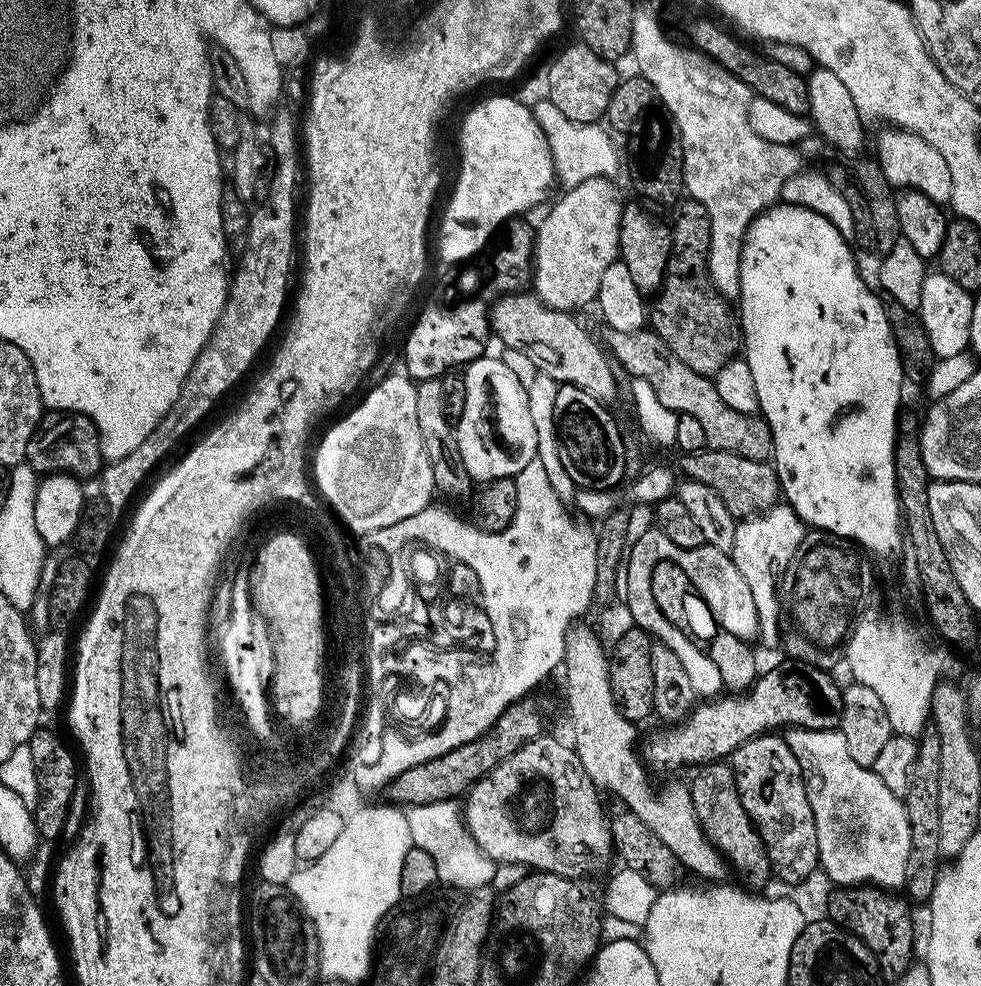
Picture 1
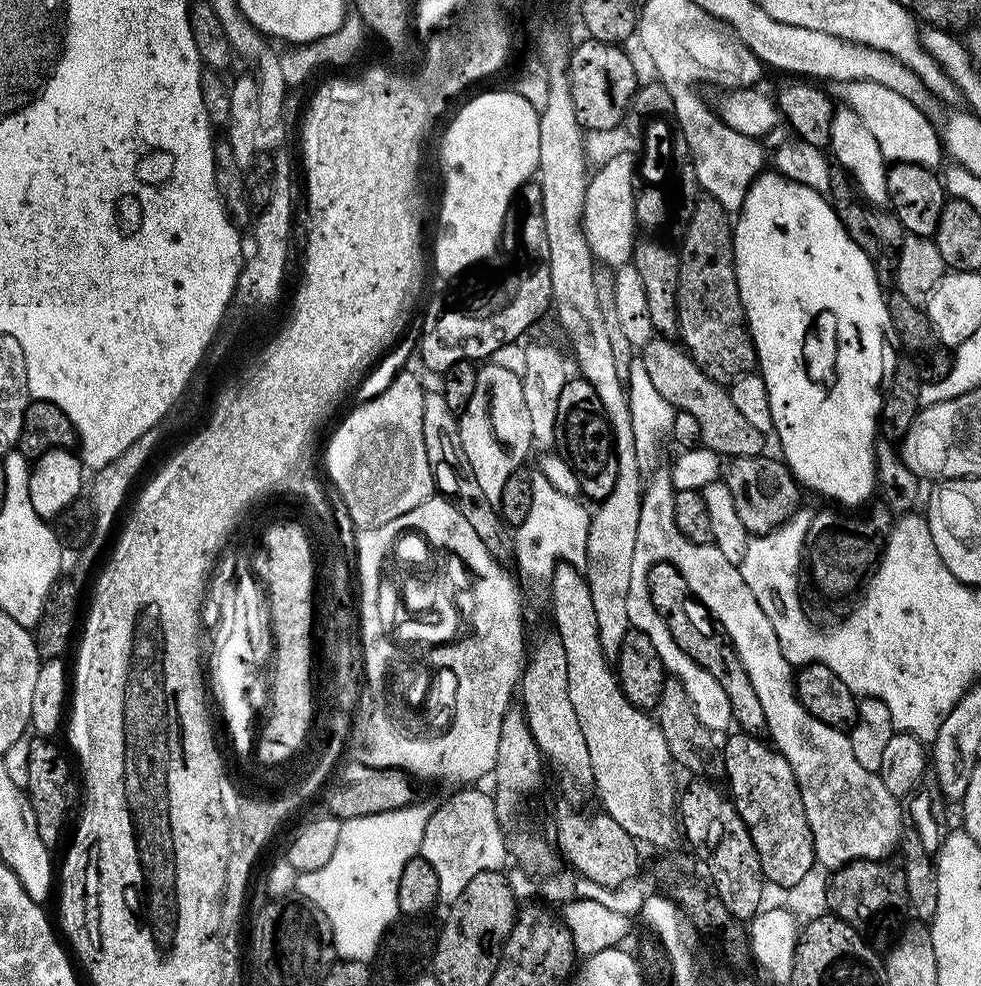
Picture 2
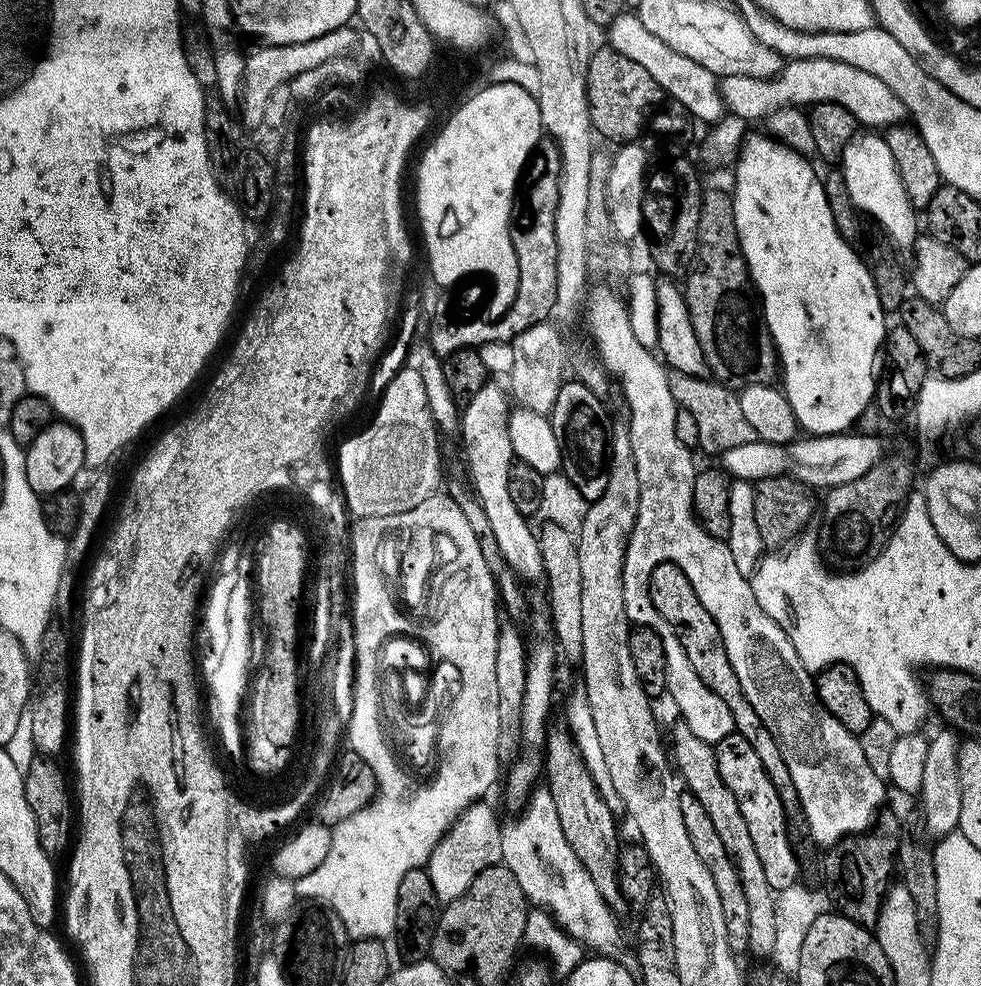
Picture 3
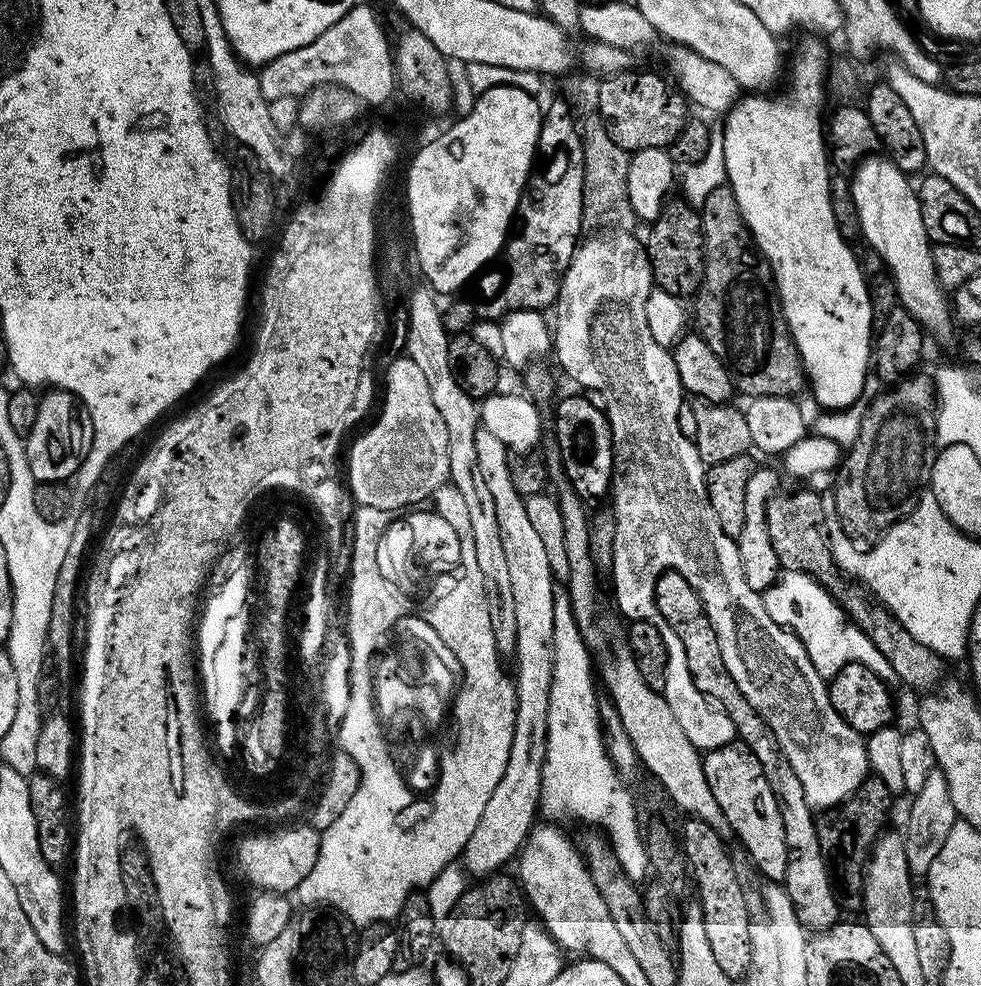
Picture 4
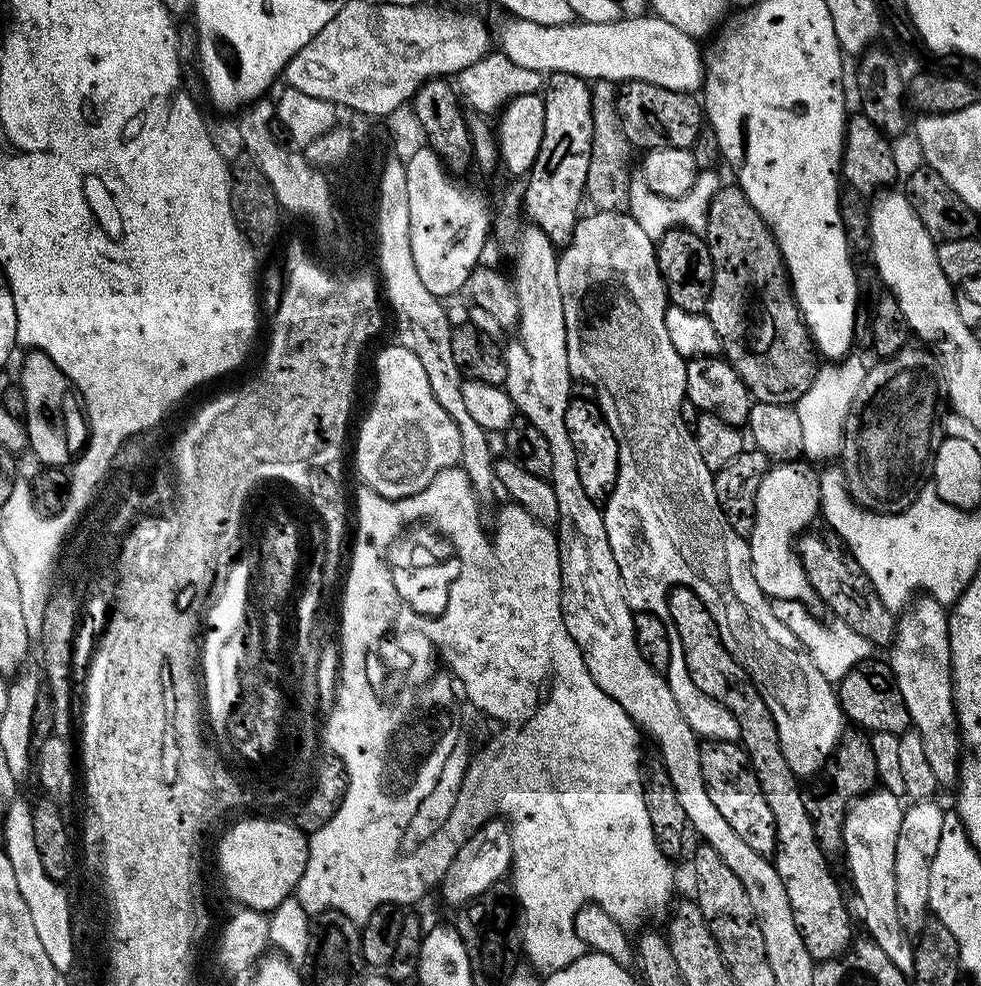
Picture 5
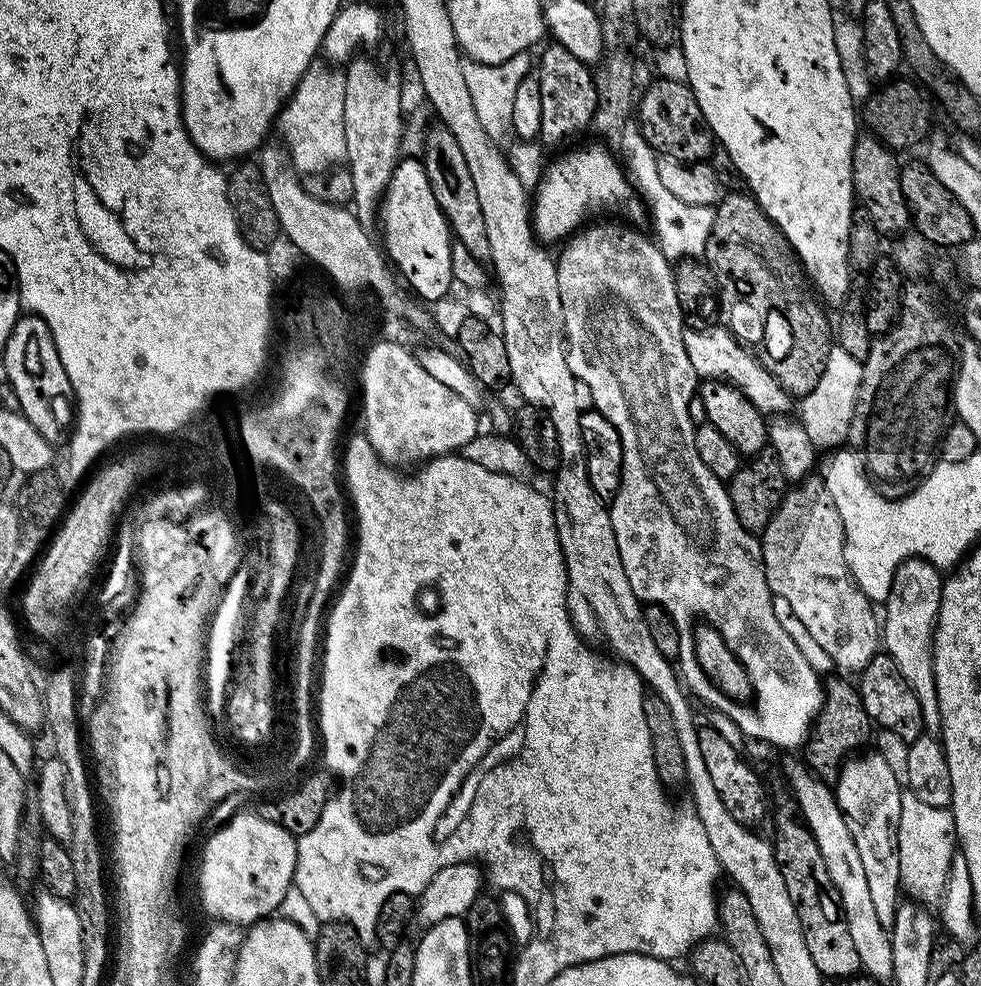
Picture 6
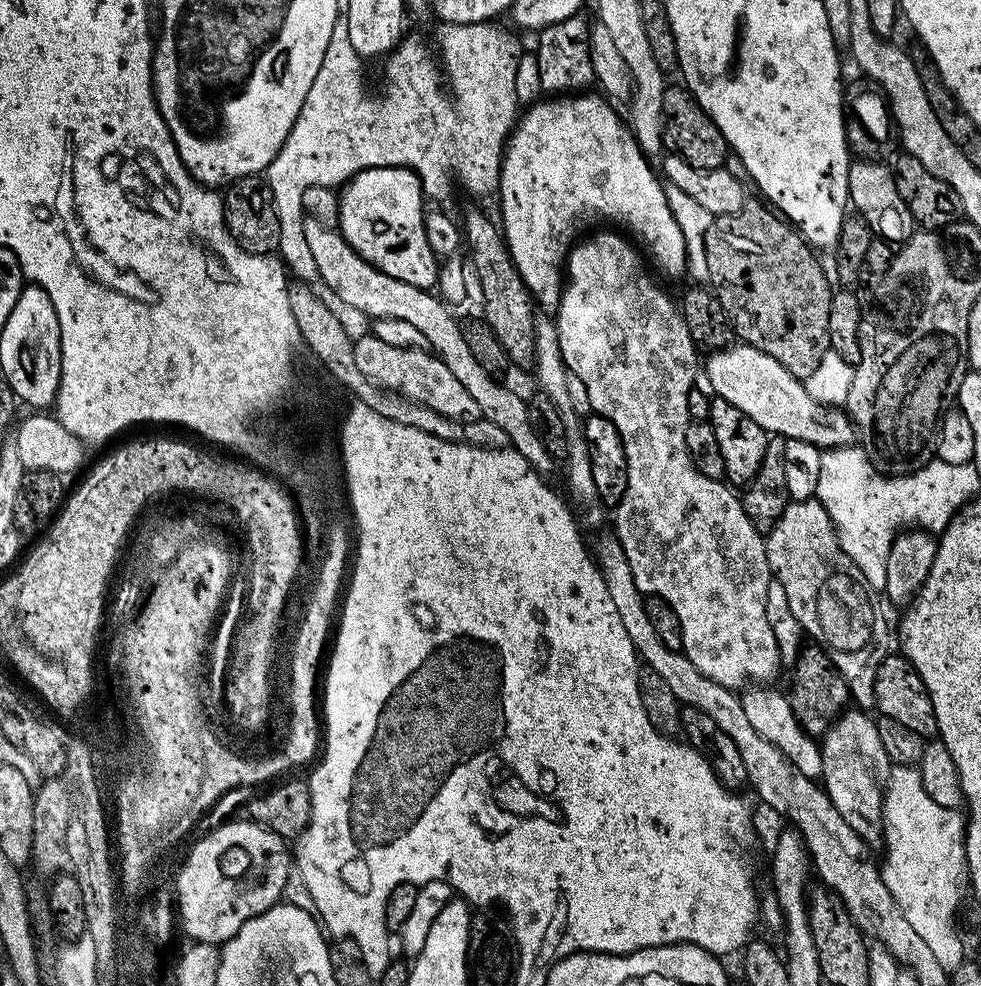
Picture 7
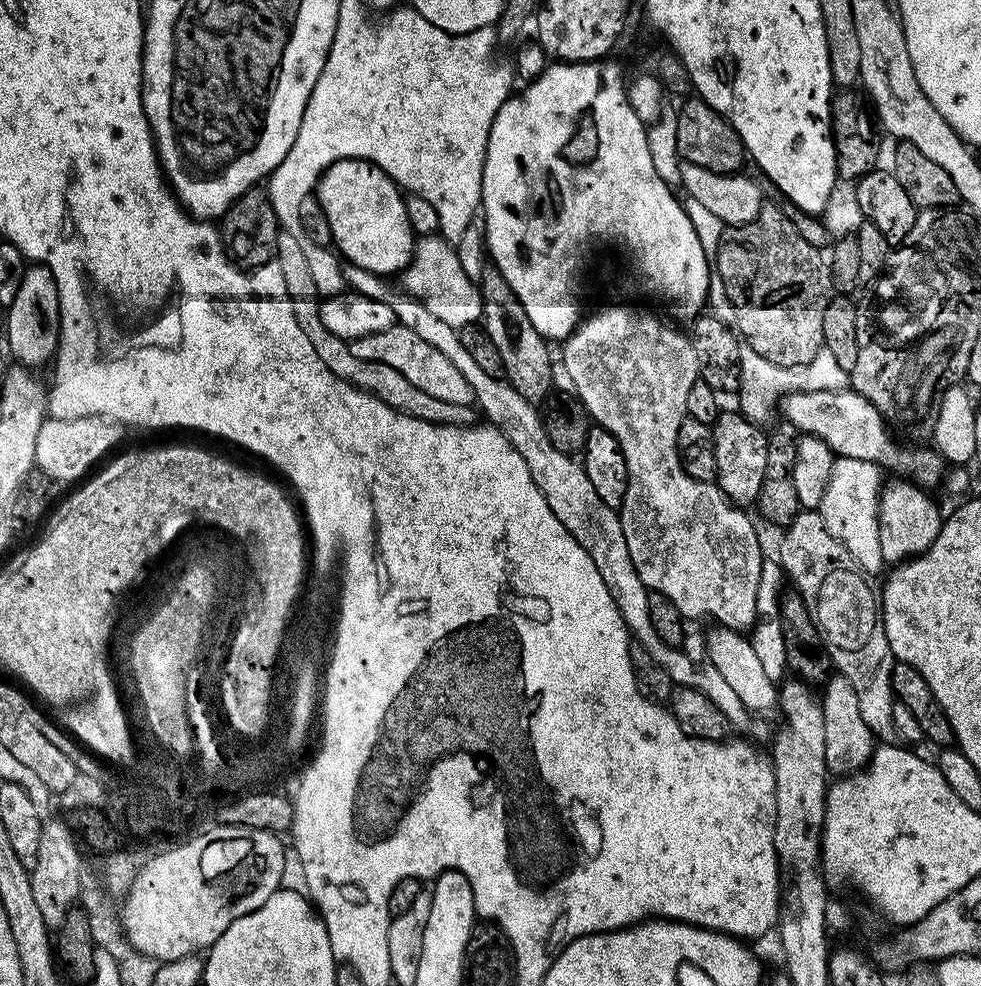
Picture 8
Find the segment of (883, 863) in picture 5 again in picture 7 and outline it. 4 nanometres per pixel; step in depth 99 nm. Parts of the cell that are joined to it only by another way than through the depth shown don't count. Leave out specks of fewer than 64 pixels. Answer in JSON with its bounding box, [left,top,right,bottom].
[822,710,892,849]

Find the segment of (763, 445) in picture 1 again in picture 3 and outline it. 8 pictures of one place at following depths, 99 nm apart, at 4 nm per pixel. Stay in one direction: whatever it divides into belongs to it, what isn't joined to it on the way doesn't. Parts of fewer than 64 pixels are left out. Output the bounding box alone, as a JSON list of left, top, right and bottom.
[668,371,756,454]

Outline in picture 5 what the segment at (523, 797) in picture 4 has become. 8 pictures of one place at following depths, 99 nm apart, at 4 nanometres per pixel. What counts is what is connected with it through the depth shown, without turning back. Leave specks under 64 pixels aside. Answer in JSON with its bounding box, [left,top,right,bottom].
[438,818,512,905]

